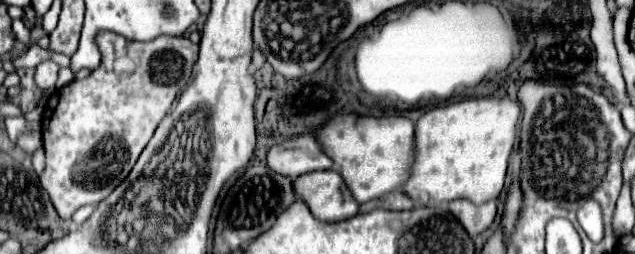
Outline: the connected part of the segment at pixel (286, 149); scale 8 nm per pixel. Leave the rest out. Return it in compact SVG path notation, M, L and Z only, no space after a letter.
M306 133L274 145L268 151L268 167L276 173L284 173L286 177L296 179L310 171L332 169L334 161L324 153L316 135Z

